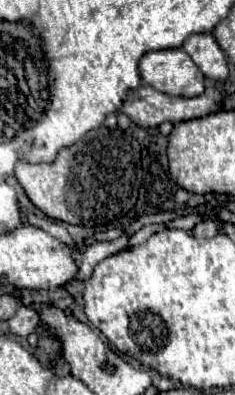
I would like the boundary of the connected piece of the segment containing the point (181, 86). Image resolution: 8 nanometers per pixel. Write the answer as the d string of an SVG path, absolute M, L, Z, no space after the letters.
M184 49L150 51L140 59L144 85L174 97L198 97L204 93L204 73Z

